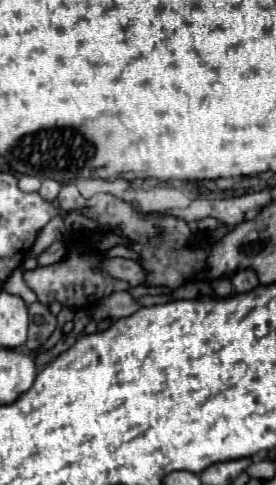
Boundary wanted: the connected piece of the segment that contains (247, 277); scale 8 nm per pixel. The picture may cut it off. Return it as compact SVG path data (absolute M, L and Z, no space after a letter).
M241 269L241 273L235 273L231 277L231 283L233 283L233 289L237 293L245 293L245 291L251 291L259 285L257 281L257 273L253 273L253 269Z

